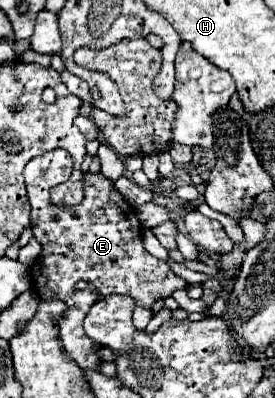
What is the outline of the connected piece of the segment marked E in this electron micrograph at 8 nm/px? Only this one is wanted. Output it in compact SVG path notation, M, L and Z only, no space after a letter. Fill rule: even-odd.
M84 172L82 176L84 176L84 200L78 206L56 206L50 202L50 196L40 196L40 194L28 196L32 206L32 212L30 212L32 232L34 232L34 238L42 244L42 254L32 264L32 286L44 298L60 298L66 302L68 306L66 314L64 318L60 318L60 340L68 356L72 356L82 370L96 370L100 362L96 354L98 346L92 344L92 340L88 340L82 328L84 316L88 314L90 306L96 302L96 294L92 294L92 290L98 290L104 296L128 294L136 300L138 306L152 306L158 298L168 298L174 290L186 288L188 282L176 276L168 262L150 256L144 250L144 244L140 240L140 222L136 218L136 210L118 192L118 188L102 172L96 172L96 174ZM78 280L90 282L92 290L76 290L74 286Z

